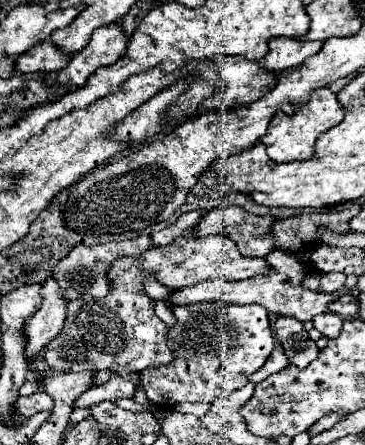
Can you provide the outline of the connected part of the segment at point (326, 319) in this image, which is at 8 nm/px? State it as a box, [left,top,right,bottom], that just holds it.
[313,312,343,340]

